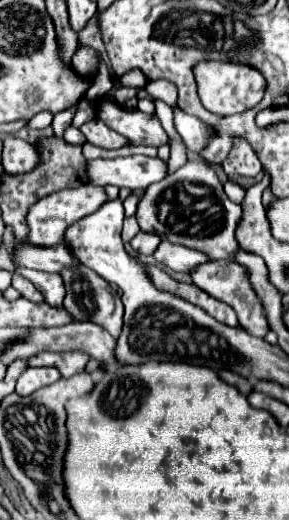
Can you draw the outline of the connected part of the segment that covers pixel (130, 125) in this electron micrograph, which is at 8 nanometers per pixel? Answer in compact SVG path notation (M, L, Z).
M106 98L98 102L96 116L118 134L130 138L132 144L144 144L156 148L164 144L164 132L156 116L148 116L142 112L128 112Z

